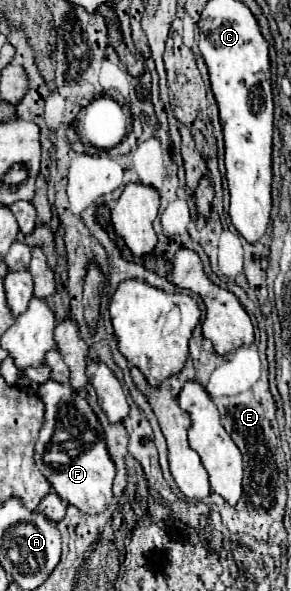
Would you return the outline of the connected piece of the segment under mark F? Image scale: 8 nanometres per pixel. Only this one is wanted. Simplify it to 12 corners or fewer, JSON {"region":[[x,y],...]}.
{"region":[[46,381],[36,465],[82,513],[110,505],[116,467],[98,417]]}

